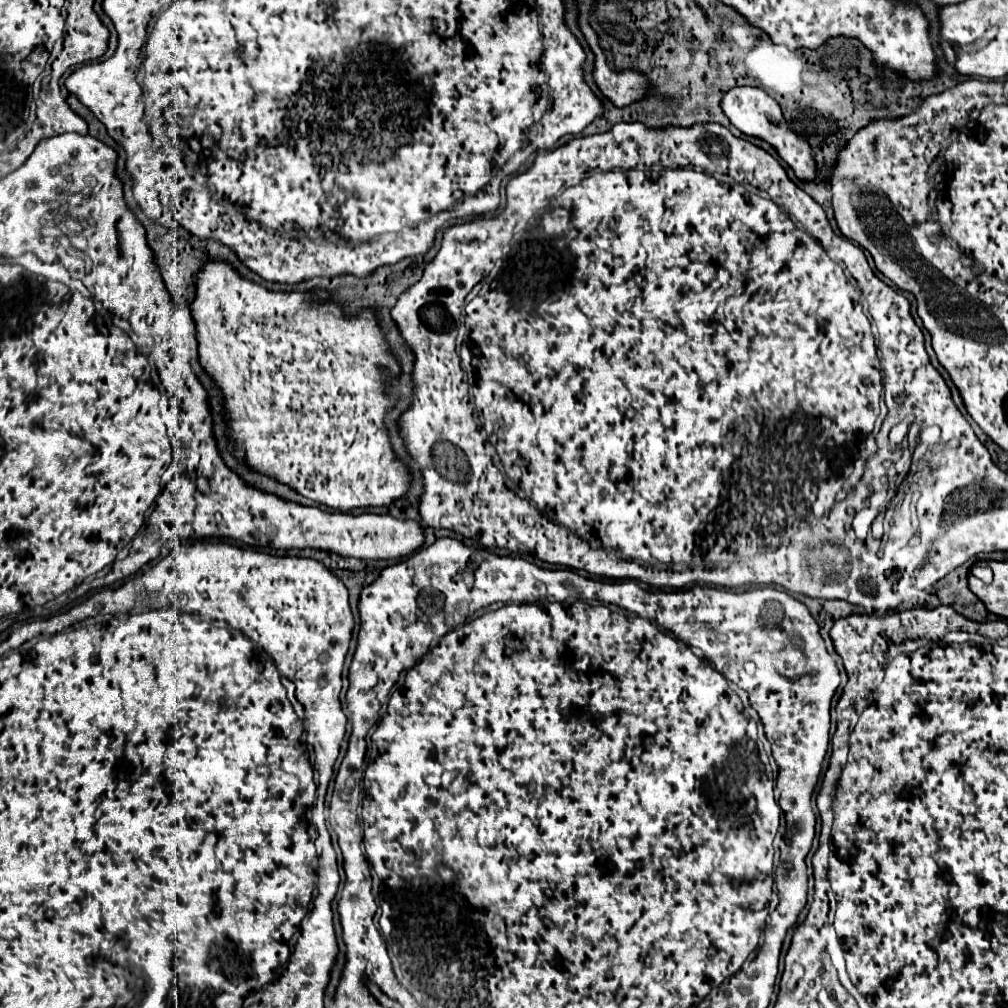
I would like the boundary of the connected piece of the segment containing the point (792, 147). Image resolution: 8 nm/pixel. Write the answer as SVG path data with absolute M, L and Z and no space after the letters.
M732 87L730 91L724 93L720 107L724 111L724 115L730 119L730 123L740 129L744 135L750 137L760 137L764 141L768 141L772 147L776 147L778 155L794 169L796 177L802 181L810 181L816 177L816 165L814 159L810 155L810 145L806 139L798 137L786 123L786 119L782 119L782 111L780 105L760 87Z

